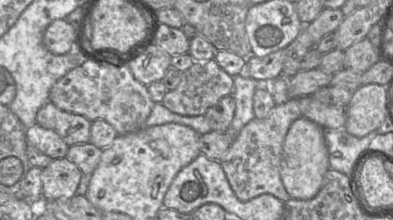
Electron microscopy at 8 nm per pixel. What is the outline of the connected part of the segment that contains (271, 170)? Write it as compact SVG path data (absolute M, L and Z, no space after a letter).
M298 98L289 99L283 104L275 105L267 117L263 119L255 117L236 134L220 159L220 164L240 201L246 202L262 194L271 194L283 203L291 198L280 177L282 150L291 124L302 116Z

